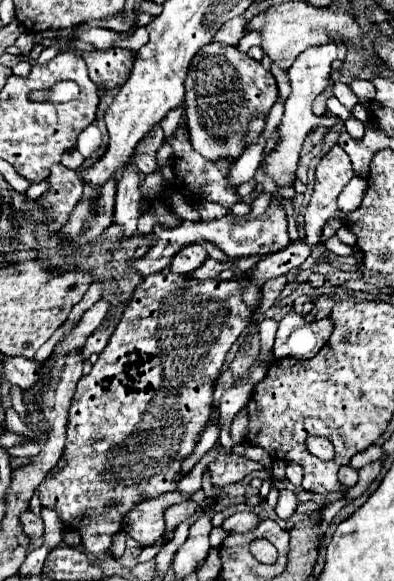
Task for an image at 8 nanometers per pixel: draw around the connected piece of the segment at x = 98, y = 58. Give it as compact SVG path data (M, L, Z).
M109 48L105 52L89 52L81 56L87 64L89 76L95 84L115 88L129 78L129 68L133 66L133 52L123 48Z

